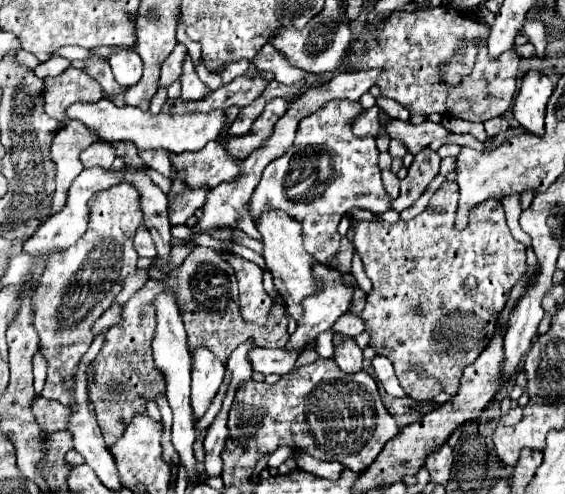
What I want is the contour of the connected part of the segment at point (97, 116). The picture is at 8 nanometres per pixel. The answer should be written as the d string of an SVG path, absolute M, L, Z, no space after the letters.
M101 99L97 103L79 103L67 109L69 119L77 119L85 123L85 127L99 137L101 141L131 141L139 151L143 149L165 149L173 153L183 151L199 151L207 141L215 141L221 129L227 123L227 115L221 109L213 109L211 113L185 113L185 115L171 115L171 113L149 113L141 111L139 107L117 107L109 99Z

